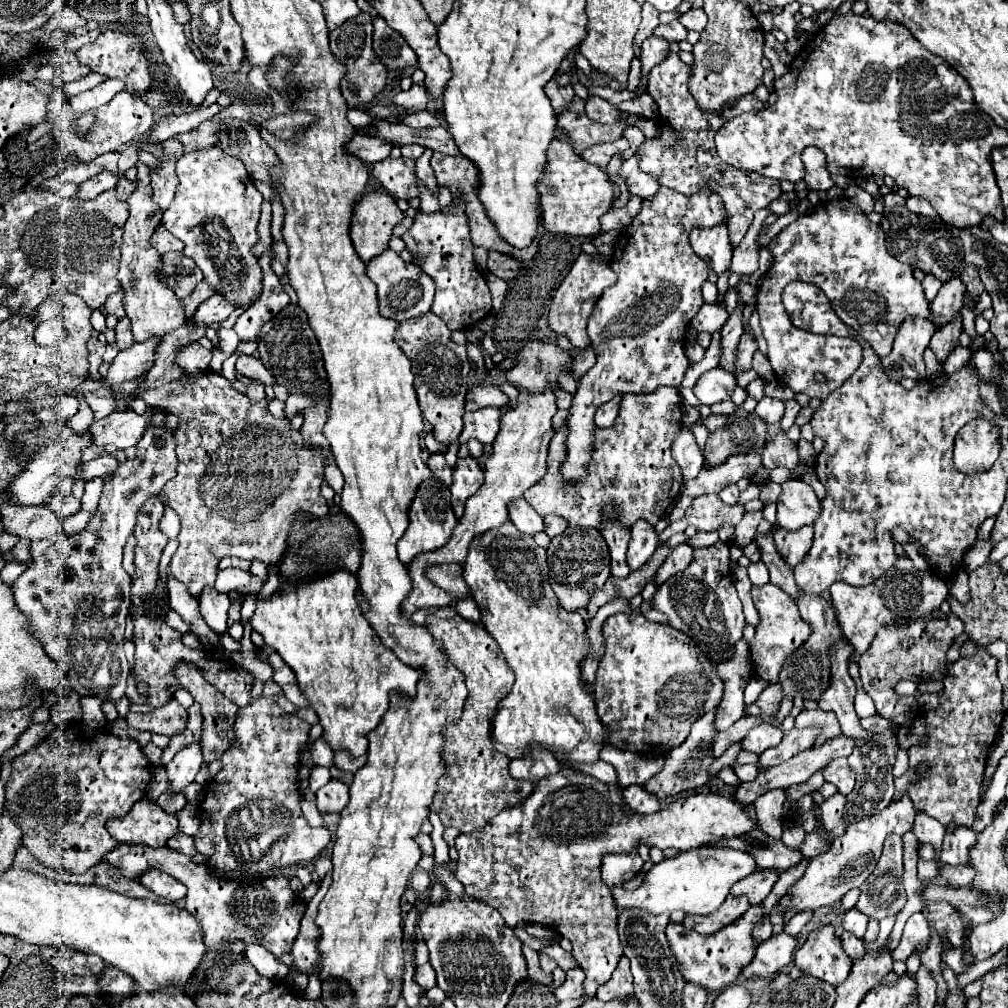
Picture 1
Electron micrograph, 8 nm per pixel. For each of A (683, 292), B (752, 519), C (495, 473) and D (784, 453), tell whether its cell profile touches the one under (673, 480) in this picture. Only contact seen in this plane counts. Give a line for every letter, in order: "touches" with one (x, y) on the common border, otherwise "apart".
A: touches (564, 458)
B: apart
C: touches (546, 466)
D: apart

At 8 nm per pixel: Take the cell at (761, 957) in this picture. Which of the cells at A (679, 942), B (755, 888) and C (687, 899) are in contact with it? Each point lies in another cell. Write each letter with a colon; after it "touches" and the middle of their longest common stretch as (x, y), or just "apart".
A: touches (749, 963)
B: apart
C: apart

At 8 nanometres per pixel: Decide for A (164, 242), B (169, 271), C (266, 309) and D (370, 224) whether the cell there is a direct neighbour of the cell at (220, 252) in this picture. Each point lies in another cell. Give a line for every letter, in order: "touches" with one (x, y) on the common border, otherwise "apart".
A: touches (173, 235)
B: touches (194, 262)
C: touches (262, 281)
D: apart

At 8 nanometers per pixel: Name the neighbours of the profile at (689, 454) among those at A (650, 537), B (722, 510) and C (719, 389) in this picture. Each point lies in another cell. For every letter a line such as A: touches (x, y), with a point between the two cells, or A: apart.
A: apart
B: apart
C: apart

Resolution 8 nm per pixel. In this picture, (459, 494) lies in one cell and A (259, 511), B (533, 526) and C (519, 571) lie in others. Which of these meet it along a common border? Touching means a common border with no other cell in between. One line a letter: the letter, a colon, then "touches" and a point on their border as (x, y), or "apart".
A: apart
B: apart
C: apart

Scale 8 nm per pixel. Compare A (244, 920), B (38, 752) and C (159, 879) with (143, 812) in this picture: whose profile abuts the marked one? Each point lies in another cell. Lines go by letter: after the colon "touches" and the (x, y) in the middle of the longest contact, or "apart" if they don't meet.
A: touches (142, 845)
B: touches (119, 815)
C: apart

